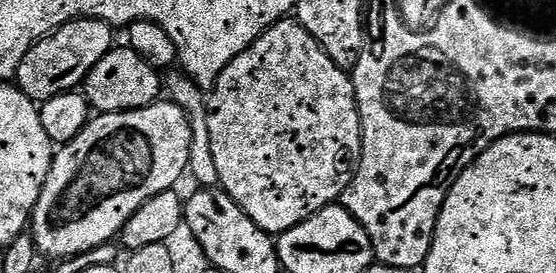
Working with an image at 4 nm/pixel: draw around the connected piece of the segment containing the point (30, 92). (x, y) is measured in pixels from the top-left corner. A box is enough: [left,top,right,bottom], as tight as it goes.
[16,18,115,104]

